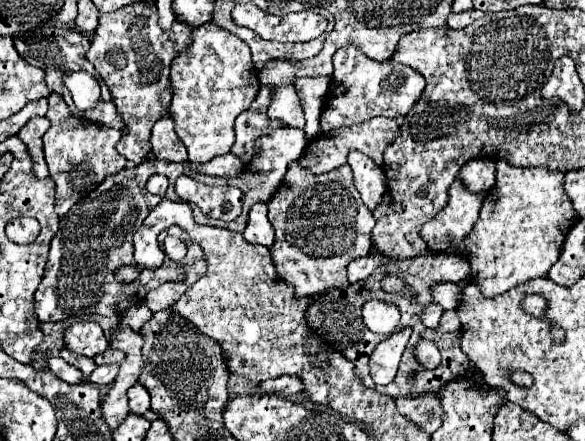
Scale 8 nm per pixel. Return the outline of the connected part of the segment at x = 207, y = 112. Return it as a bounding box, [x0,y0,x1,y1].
[169,22,259,164]

